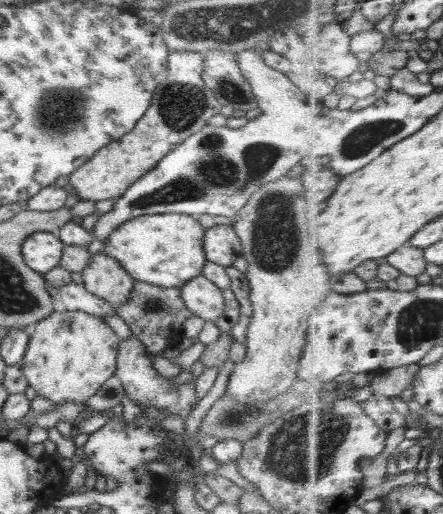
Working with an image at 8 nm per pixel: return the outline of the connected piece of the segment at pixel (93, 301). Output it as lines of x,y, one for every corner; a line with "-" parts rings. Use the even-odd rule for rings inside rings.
46,280
44,281
46,293
50,294
52,299
61,301
68,311
81,311
101,318
104,318
106,315
117,314
114,306
105,302
101,297
89,293
82,284
78,285
71,282
67,285
54,288

